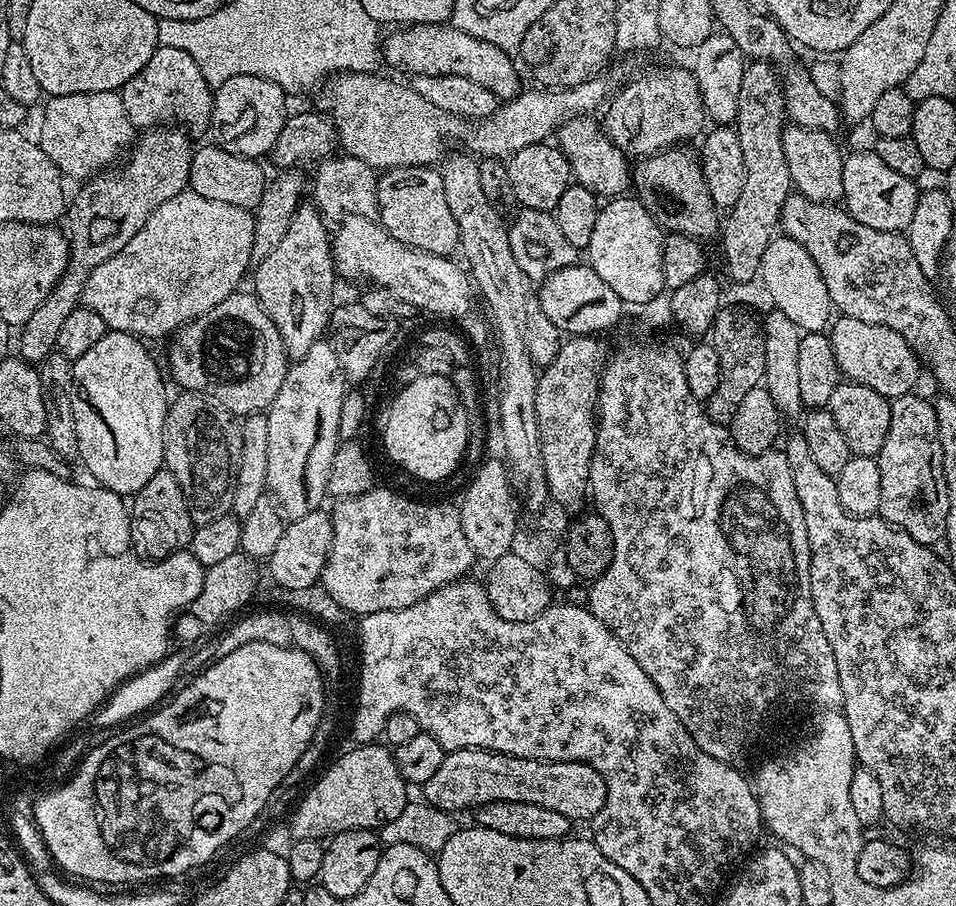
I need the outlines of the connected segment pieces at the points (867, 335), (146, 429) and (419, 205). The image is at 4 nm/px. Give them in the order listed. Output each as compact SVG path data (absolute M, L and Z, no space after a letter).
M837 315L831 321L827 338L832 343L839 375L851 383L870 386L889 398L909 395L922 372L922 361L915 350L894 330L874 322L858 322L858 318Z
M105 332L82 358L71 361L75 387L84 391L86 399L92 403L94 411L100 415L104 424L77 423L78 460L88 467L95 483L101 488L108 488L125 498L140 492L154 474L164 468L164 423L168 417L170 395L164 389L164 380L160 377L160 368L152 357L152 352L139 336L130 332Z
M402 166L379 173L378 223L398 242L430 254L451 257L460 246L458 222L450 214L446 202L446 190L442 190L442 178L432 166Z

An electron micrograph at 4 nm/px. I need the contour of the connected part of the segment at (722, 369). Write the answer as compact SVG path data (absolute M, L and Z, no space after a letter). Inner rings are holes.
M723 305L708 333L708 340L717 351L720 380L718 389L714 390L704 409L716 424L731 425L738 406L750 390L763 383L765 374L765 342L761 323L744 308Z

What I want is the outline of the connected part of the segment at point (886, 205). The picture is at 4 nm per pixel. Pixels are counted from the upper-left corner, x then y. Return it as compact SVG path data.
M874 150L868 152L848 152L842 166L842 201L843 207L862 226L870 226L870 230L886 230L903 233L910 226L910 218L914 218L914 210L920 201L917 181L902 178Z

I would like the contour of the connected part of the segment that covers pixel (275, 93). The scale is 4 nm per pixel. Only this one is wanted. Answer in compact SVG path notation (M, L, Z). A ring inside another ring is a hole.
M239 76L222 82L215 89L212 97L211 135L216 135L215 143L221 148L230 150L239 156L264 158L271 153L274 142L278 142L278 134L282 134L282 126L289 118L290 109L282 86L257 76Z

